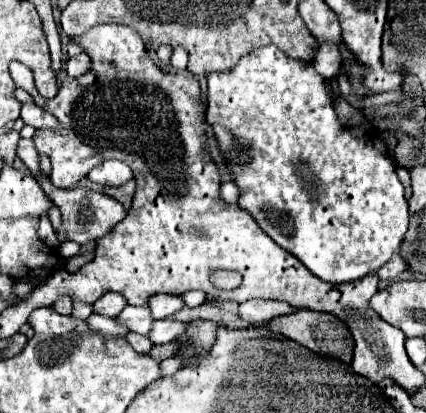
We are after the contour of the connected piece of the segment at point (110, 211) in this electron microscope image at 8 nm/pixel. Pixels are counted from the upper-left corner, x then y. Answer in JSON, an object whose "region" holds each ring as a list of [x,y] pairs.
{"region":[[[22,138],[18,142],[18,156],[32,170],[32,174],[36,176],[36,180],[40,182],[44,192],[50,196],[50,200],[60,208],[60,212],[62,212],[62,226],[60,226],[58,232],[64,232],[68,236],[68,240],[74,240],[78,244],[86,244],[90,240],[96,242],[102,236],[106,236],[120,220],[124,220],[124,216],[126,216],[124,206],[118,200],[112,200],[110,196],[104,196],[102,192],[88,190],[88,188],[68,188],[68,190],[64,190],[64,188],[52,186],[50,178],[44,176],[40,172],[40,168],[38,168],[38,152],[36,152],[32,140],[24,140]]]}

